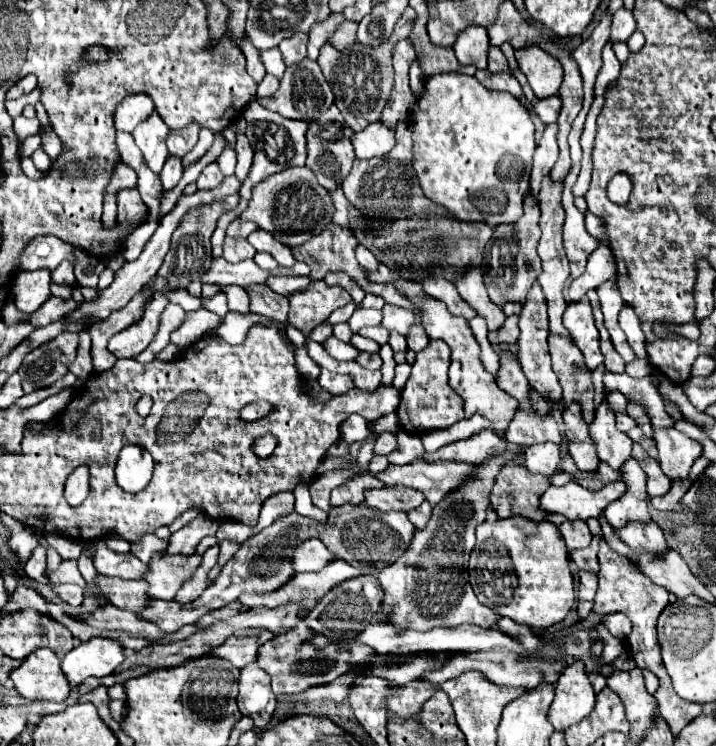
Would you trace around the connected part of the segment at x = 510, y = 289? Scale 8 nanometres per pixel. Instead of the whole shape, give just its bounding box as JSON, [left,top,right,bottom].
[483,193,541,307]

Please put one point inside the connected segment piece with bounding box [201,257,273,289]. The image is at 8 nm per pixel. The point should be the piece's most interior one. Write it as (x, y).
(243, 274)

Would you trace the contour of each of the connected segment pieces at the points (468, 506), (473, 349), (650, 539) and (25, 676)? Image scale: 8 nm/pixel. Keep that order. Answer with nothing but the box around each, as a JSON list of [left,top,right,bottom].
[[377,451,517,631],[367,265,519,437],[617,521,667,555],[9,649,69,701]]

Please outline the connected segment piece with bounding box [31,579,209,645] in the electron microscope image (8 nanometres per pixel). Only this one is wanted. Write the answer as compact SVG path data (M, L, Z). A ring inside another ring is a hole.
M31 579L31 585L49 601L49 603L53 603L53 605L61 605L61 609L69 615L69 617L75 617L75 619L79 619L81 623L85 623L85 625L89 625L89 627L97 627L97 629L105 629L105 631L125 631L125 633L129 633L129 635L141 635L141 637L147 637L147 639L153 639L157 645L167 645L167 643L175 643L175 641L183 641L183 639L189 639L191 635L195 635L197 631L205 631L205 629L209 629L209 615L205 615L205 617L201 617L201 621L197 621L197 623L191 623L191 625L183 625L181 629L177 629L177 631L173 631L173 633L161 633L161 629L157 629L155 625L149 625L149 621L137 621L137 615L135 613L129 613L129 611L121 611L121 609L117 609L115 605L105 605L105 607L95 607L95 611L91 611L91 613L85 613L83 611L83 605L77 605L77 607L73 607L73 605L69 605L69 603L65 603L61 597L57 597L57 593L55 591L51 591L47 585L43 585L43 583L37 583L37 581L33 581Z

